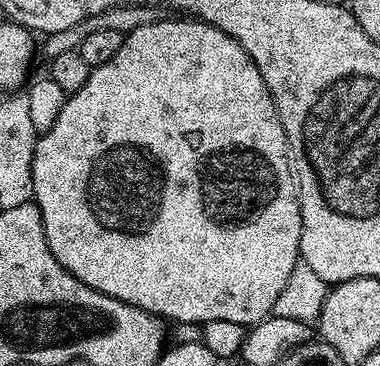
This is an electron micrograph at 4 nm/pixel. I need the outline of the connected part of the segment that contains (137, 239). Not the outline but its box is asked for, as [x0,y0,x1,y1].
[31,17,301,325]

